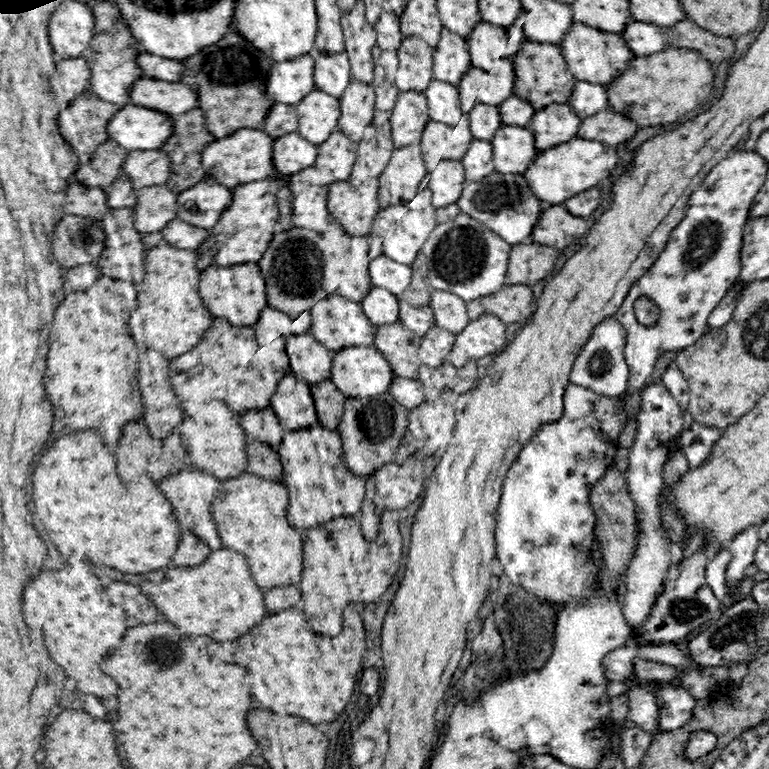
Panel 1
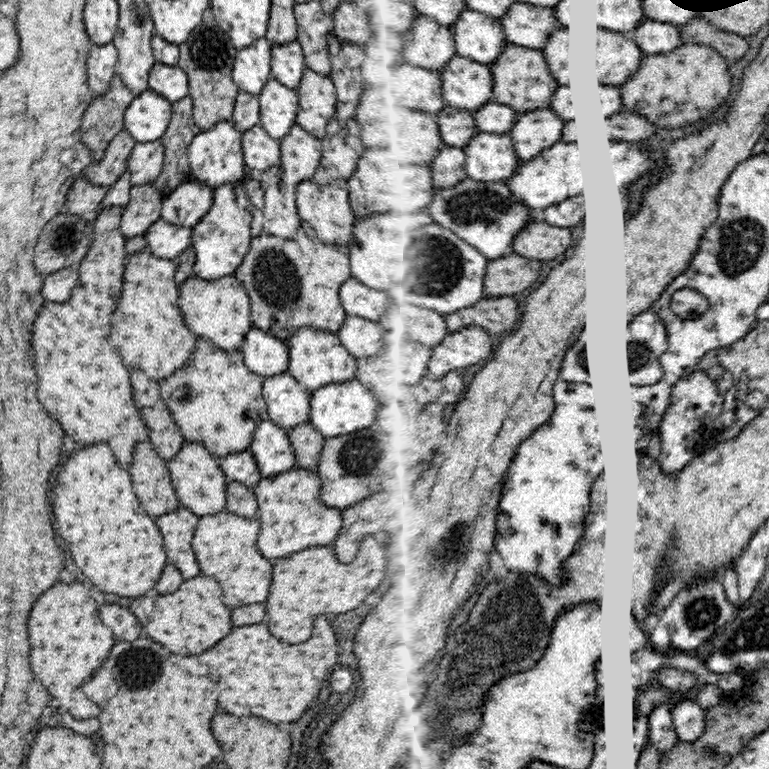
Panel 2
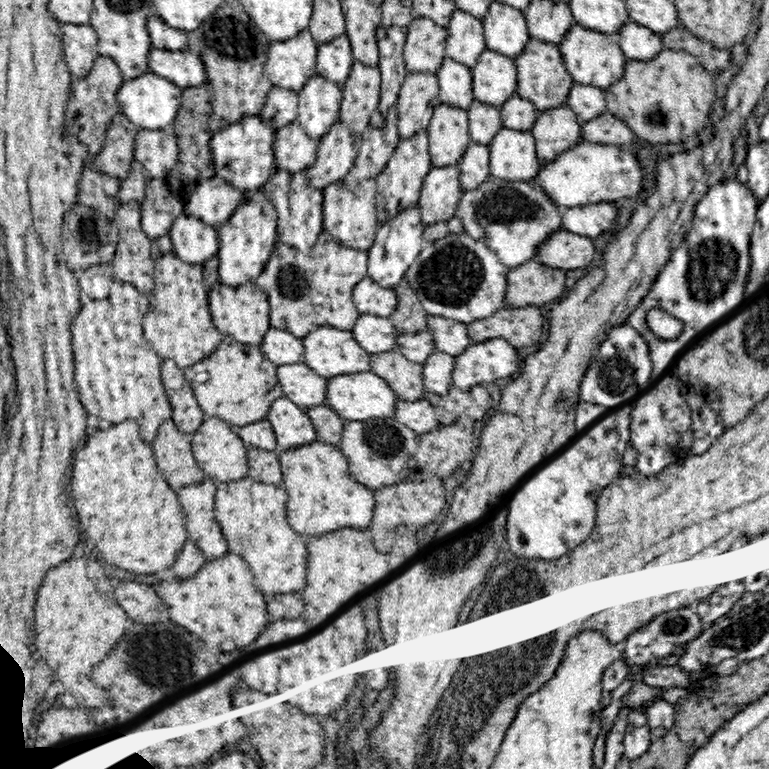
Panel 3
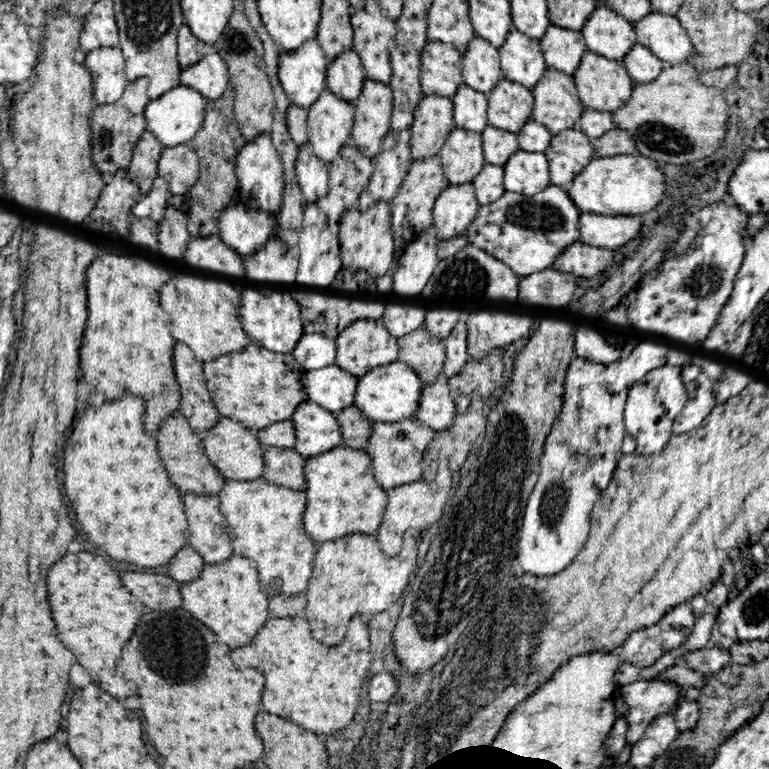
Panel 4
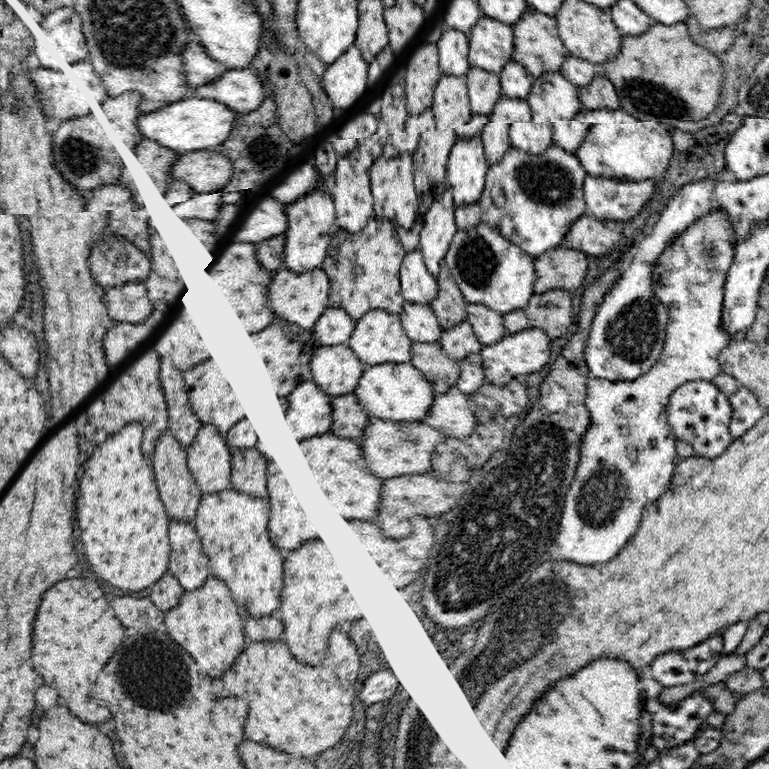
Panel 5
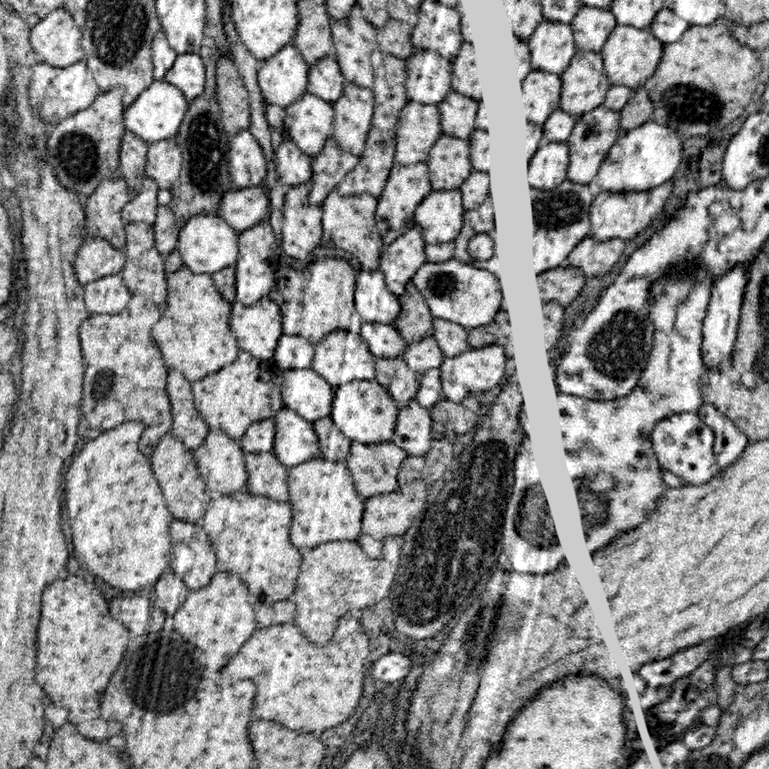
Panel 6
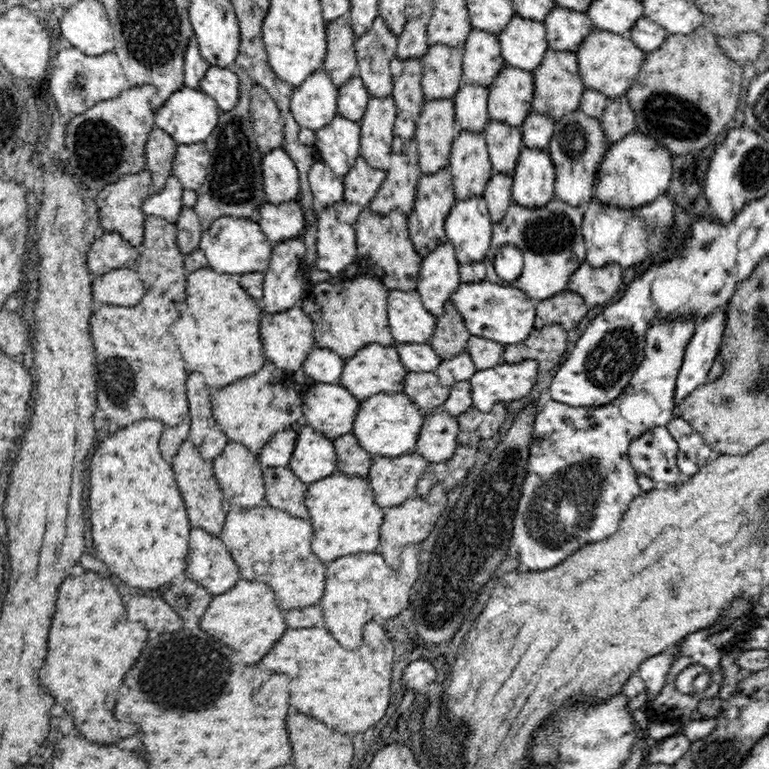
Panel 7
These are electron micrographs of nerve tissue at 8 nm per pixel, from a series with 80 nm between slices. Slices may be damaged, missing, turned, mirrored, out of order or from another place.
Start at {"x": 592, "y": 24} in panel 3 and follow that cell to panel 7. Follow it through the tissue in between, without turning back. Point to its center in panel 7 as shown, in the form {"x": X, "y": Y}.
{"x": 615, "y": 12}

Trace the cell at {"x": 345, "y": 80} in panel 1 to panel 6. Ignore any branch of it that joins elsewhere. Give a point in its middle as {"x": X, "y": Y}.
{"x": 327, "y": 80}

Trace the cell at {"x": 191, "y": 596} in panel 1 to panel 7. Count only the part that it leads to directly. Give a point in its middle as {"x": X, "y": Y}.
{"x": 246, "y": 618}

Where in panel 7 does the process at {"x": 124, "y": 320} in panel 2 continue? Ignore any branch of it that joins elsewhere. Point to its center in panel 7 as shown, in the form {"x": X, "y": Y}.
{"x": 221, "y": 338}

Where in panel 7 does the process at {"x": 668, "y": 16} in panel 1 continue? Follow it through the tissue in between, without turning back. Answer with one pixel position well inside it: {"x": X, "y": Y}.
{"x": 674, "y": 8}

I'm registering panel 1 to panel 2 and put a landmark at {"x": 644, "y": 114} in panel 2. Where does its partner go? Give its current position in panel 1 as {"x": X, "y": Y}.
{"x": 634, "y": 116}

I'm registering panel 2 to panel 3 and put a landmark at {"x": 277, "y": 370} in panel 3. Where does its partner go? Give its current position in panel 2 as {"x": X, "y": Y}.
{"x": 267, "y": 386}

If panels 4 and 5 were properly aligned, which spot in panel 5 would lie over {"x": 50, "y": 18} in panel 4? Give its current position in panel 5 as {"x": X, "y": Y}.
{"x": 6, "y": 27}

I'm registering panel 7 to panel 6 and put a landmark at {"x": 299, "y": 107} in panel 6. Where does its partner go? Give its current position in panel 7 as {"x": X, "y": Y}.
{"x": 324, "y": 127}

